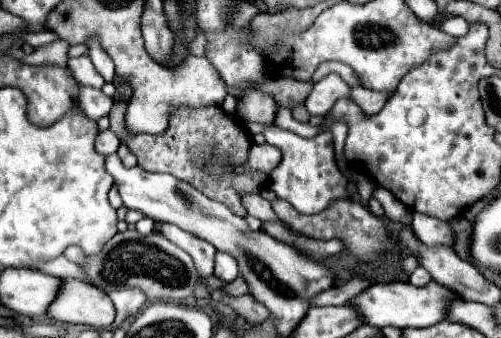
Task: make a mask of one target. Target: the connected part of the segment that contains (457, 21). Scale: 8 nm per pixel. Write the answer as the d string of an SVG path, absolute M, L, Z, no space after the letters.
M446 16L440 22L440 30L450 36L462 36L468 32L468 22L462 20L462 16Z

